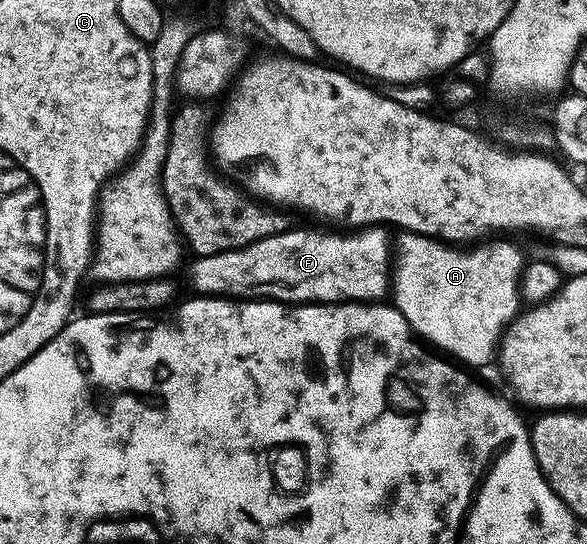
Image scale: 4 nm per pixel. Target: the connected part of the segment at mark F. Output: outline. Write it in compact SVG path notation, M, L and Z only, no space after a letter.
M382 226L360 228L355 232L330 232L334 234L316 234L312 230L293 230L287 228L280 234L273 234L267 238L256 240L244 248L236 248L228 252L220 252L212 256L198 256L190 266L190 282L195 286L197 293L202 296L225 296L235 300L269 300L271 302L289 302L291 304L317 304L320 302L364 302L373 303L387 297L388 283L391 281L392 271L392 238L385 234Z

